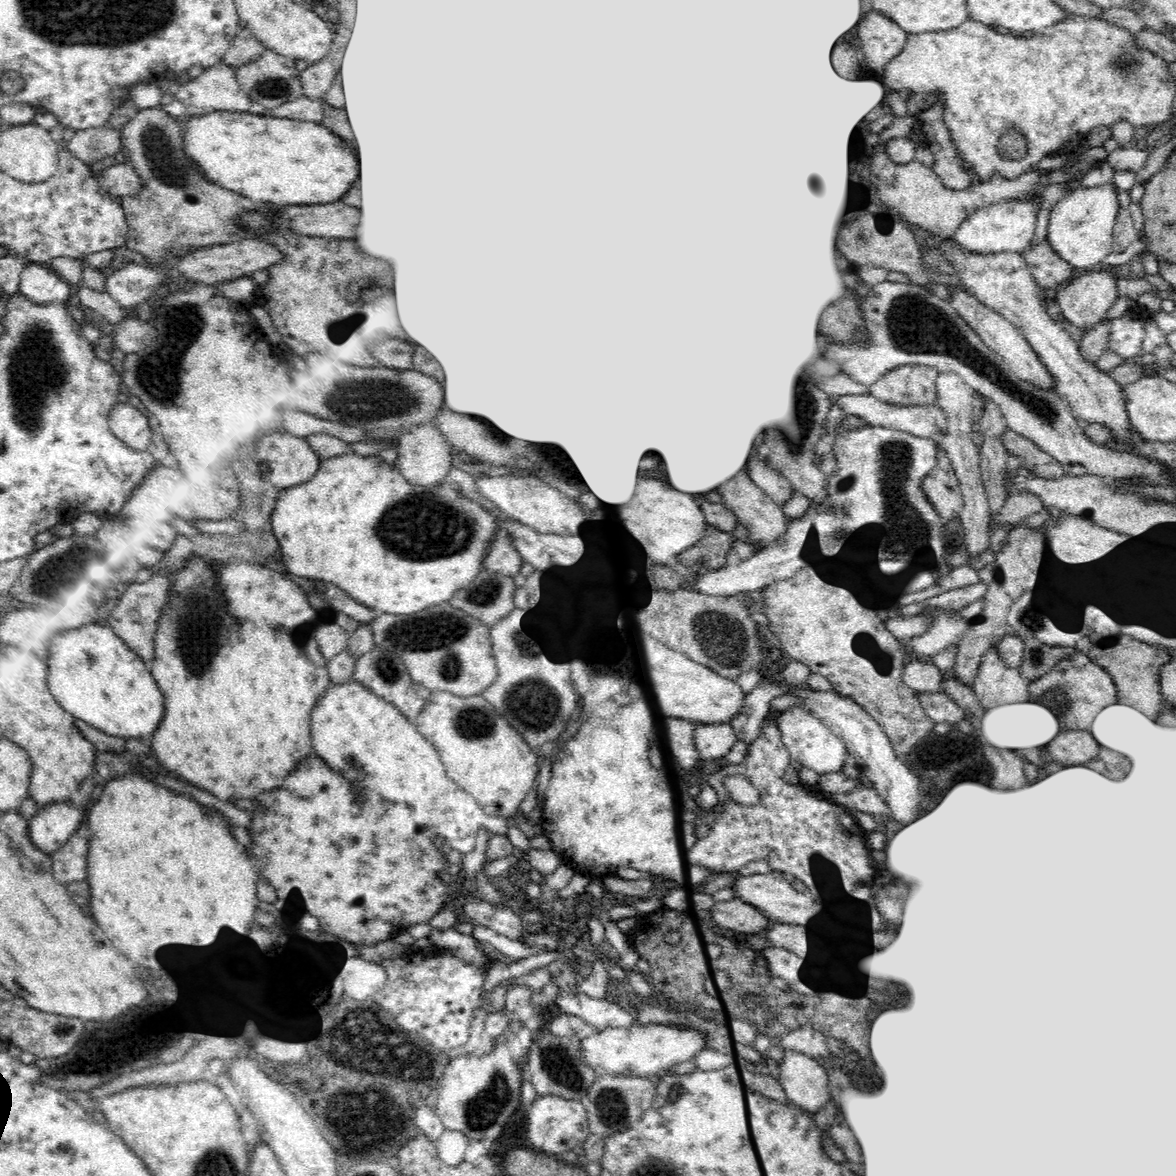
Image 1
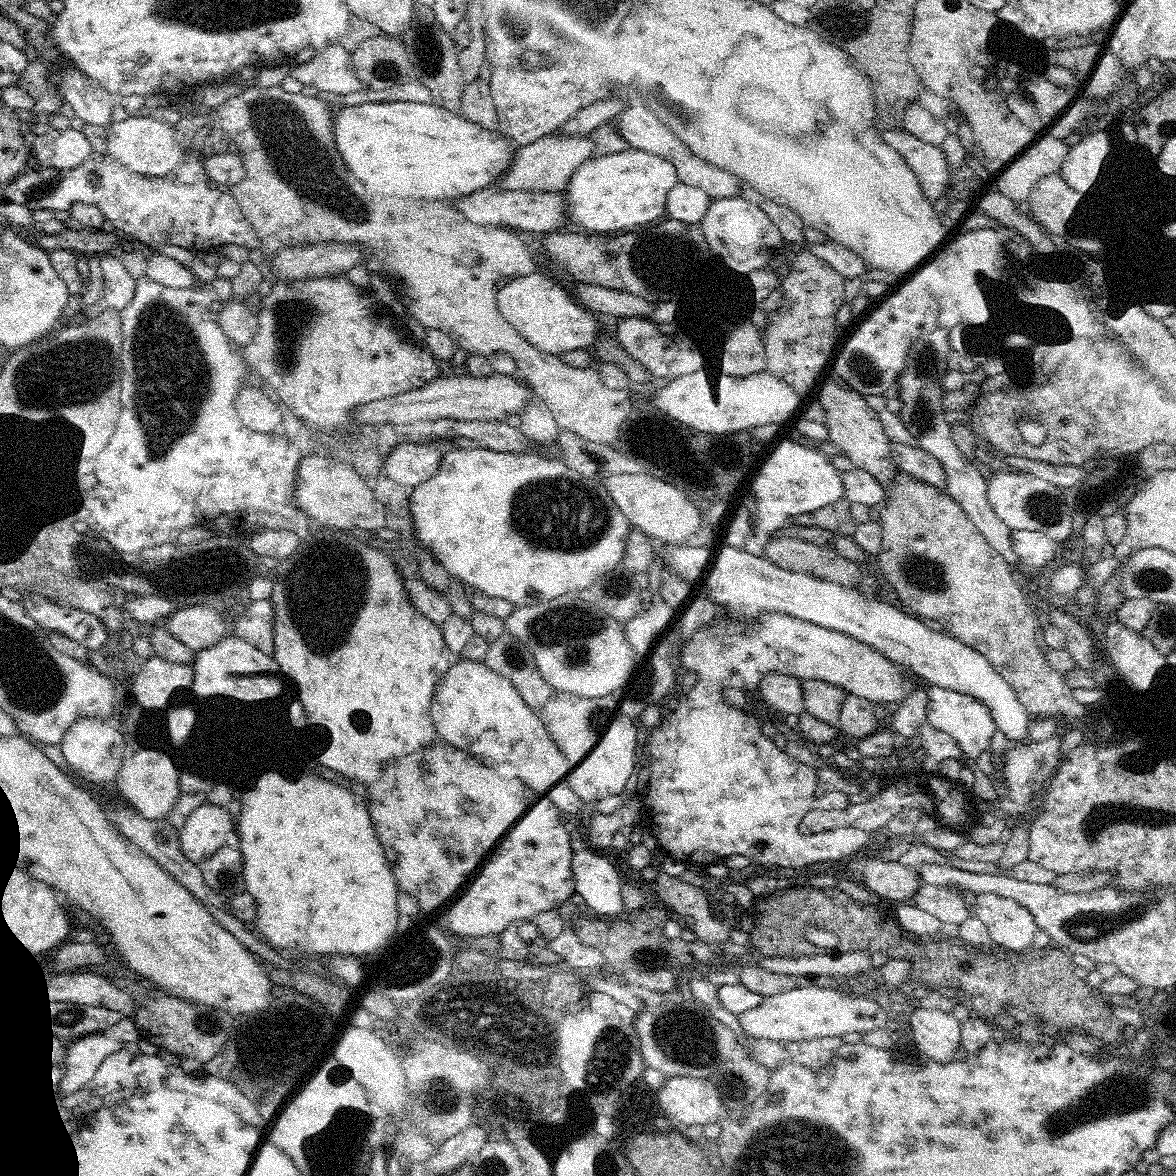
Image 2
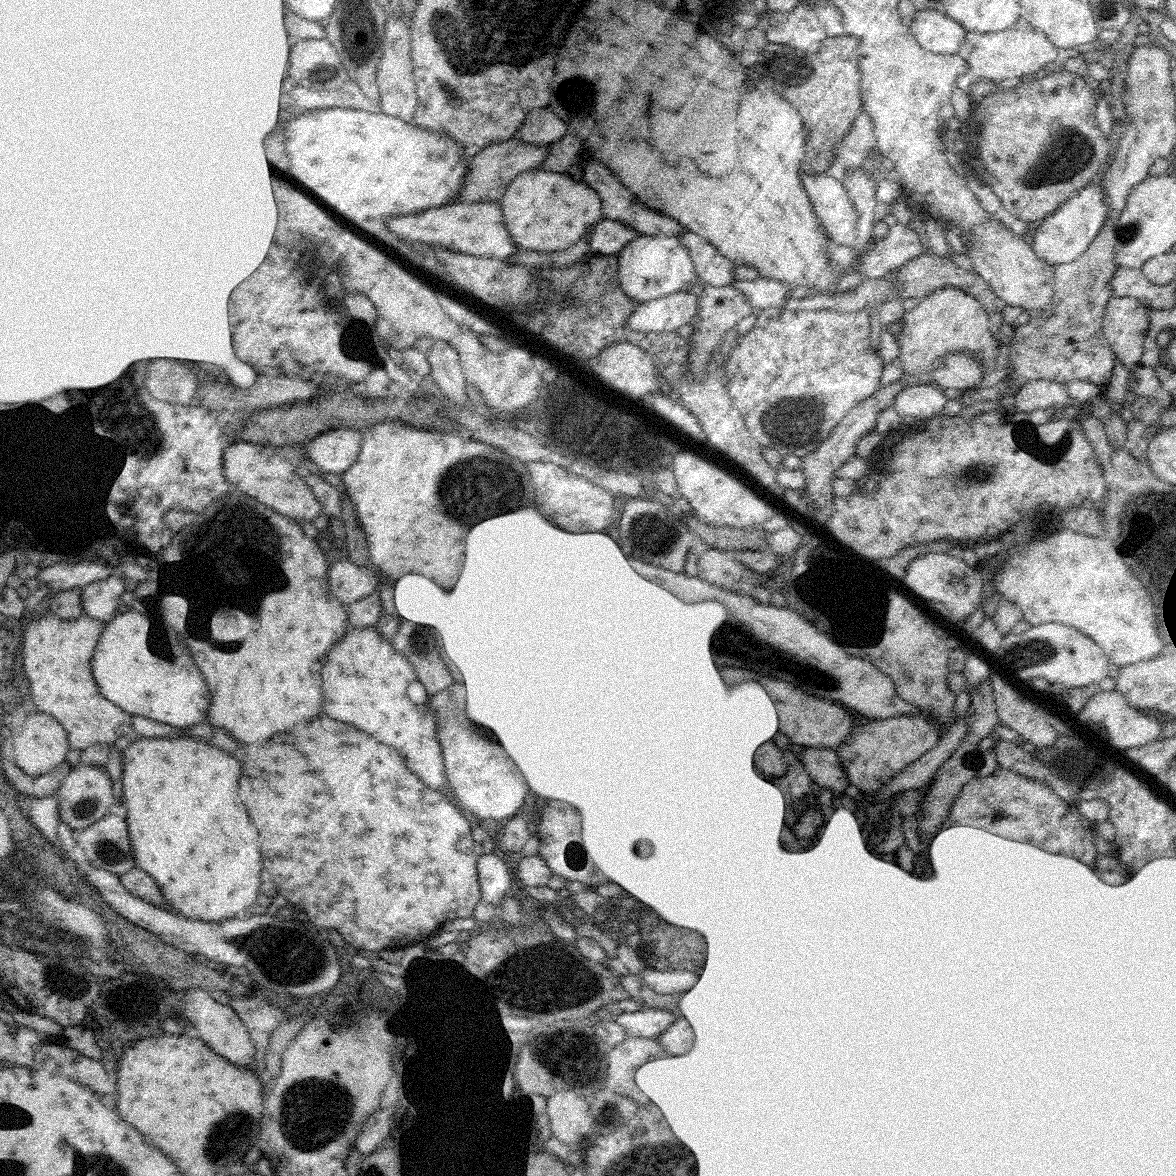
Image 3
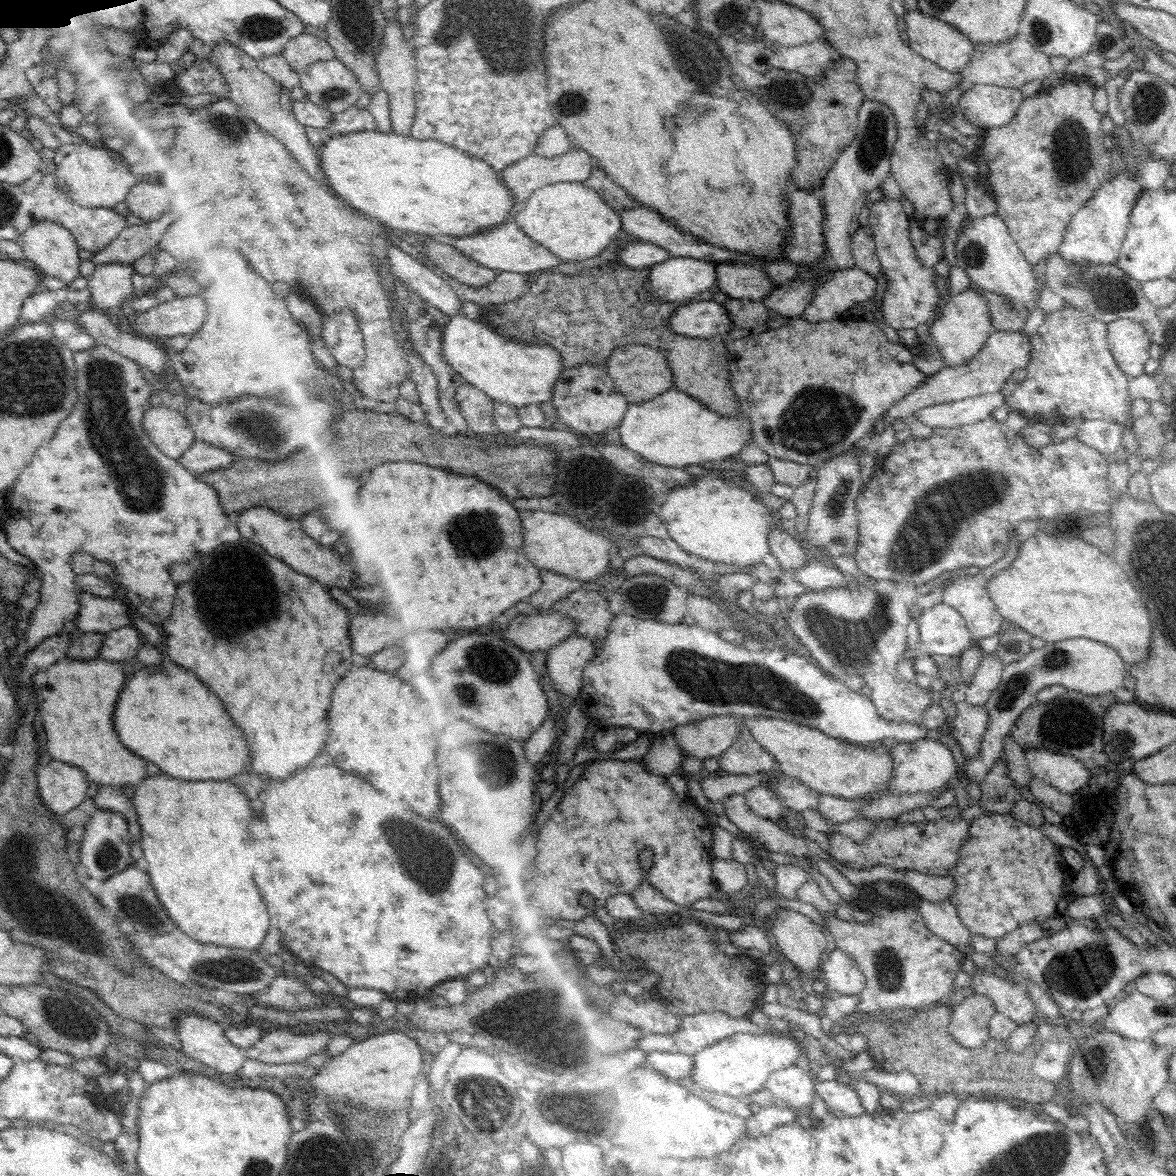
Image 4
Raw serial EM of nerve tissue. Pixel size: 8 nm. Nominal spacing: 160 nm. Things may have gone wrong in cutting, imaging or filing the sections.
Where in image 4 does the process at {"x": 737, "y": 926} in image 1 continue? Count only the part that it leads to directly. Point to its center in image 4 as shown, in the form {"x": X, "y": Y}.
{"x": 800, "y": 939}

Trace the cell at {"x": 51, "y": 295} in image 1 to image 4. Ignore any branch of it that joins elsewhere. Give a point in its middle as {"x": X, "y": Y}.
{"x": 111, "y": 286}

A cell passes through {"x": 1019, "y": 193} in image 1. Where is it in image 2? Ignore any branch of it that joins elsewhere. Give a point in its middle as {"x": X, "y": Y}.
{"x": 954, "y": 47}

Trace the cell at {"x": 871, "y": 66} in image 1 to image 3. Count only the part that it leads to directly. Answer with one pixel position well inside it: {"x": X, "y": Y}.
{"x": 937, "y": 32}

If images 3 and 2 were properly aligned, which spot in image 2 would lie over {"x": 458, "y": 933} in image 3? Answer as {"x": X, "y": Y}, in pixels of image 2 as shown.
{"x": 561, "y": 918}

